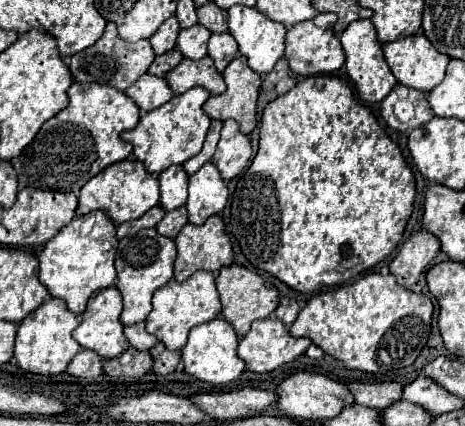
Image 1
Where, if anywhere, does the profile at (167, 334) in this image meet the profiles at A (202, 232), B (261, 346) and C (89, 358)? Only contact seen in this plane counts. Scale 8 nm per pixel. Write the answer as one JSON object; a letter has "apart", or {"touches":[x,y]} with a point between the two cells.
{"A":{"touches":[193,274]},"B":"apart","C":"apart"}

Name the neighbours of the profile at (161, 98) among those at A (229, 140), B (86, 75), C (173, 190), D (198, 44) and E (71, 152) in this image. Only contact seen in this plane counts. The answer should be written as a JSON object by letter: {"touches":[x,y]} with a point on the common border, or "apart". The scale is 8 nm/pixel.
{"A":"apart","B":{"touches":[135,81]},"C":"apart","D":"apart","E":{"touches":[133,101]}}

